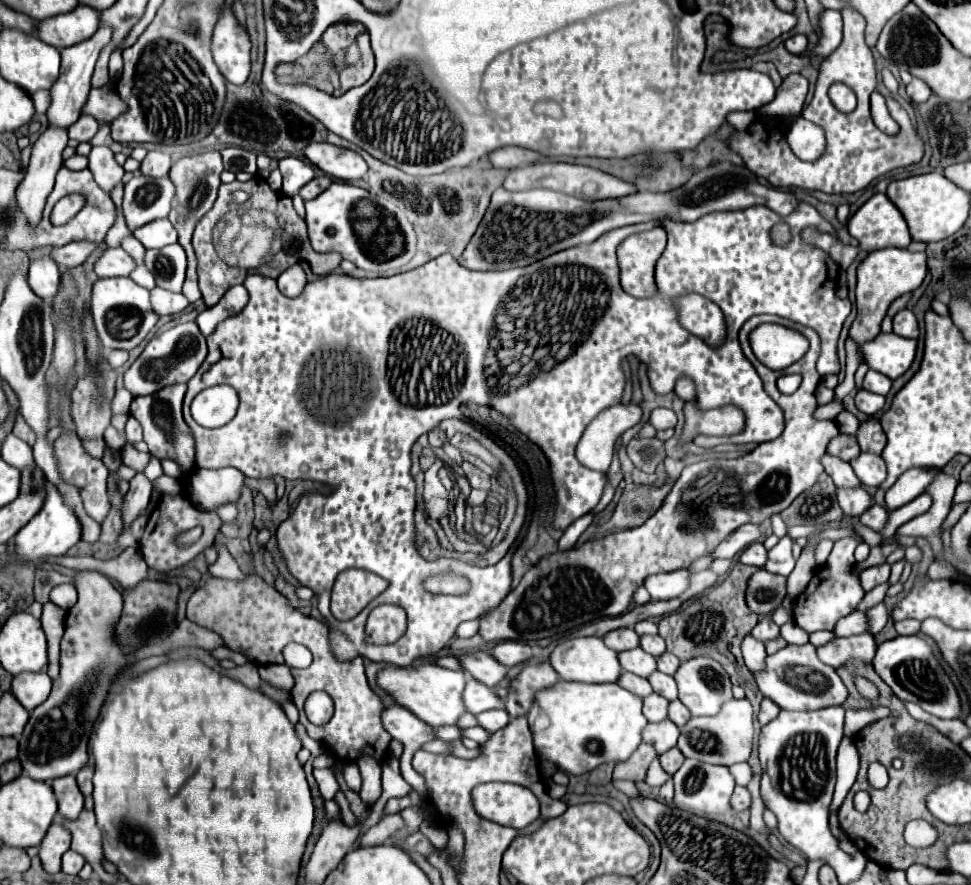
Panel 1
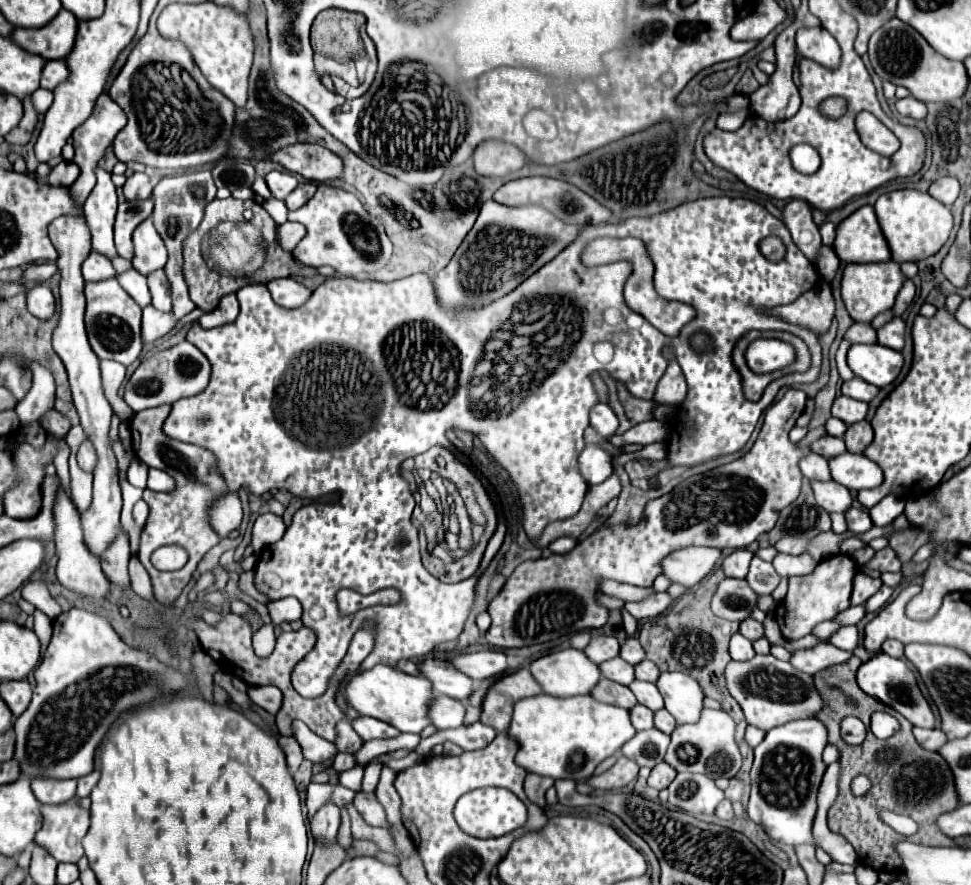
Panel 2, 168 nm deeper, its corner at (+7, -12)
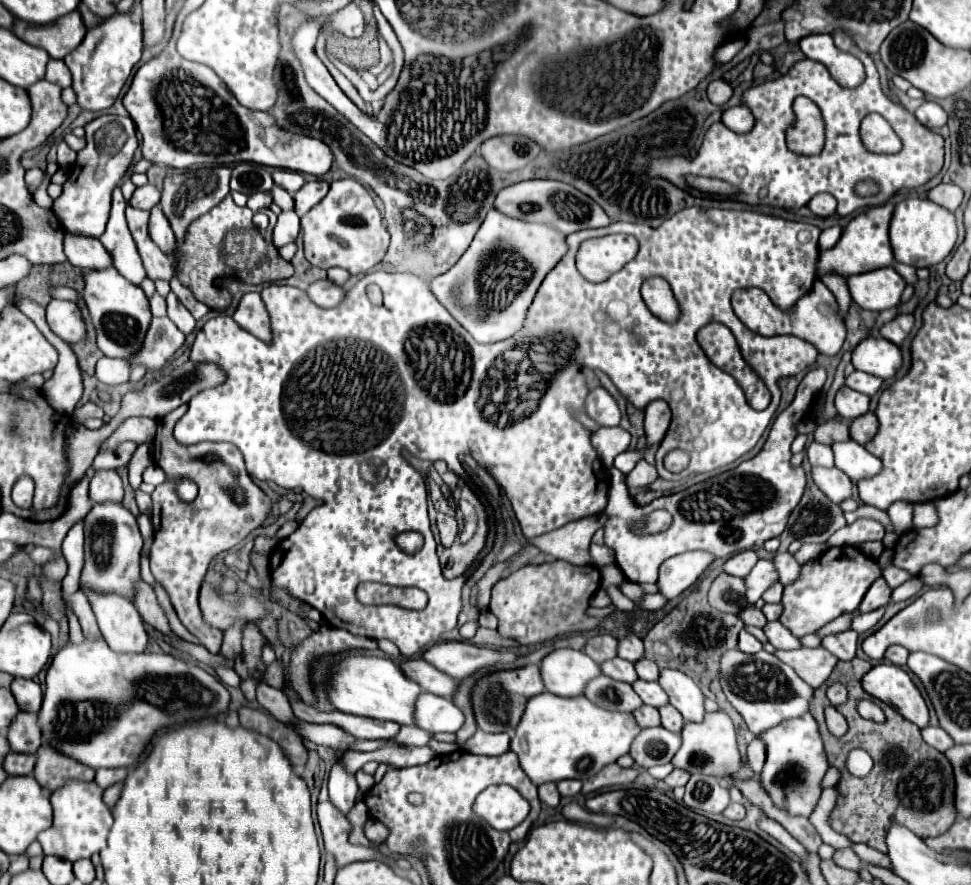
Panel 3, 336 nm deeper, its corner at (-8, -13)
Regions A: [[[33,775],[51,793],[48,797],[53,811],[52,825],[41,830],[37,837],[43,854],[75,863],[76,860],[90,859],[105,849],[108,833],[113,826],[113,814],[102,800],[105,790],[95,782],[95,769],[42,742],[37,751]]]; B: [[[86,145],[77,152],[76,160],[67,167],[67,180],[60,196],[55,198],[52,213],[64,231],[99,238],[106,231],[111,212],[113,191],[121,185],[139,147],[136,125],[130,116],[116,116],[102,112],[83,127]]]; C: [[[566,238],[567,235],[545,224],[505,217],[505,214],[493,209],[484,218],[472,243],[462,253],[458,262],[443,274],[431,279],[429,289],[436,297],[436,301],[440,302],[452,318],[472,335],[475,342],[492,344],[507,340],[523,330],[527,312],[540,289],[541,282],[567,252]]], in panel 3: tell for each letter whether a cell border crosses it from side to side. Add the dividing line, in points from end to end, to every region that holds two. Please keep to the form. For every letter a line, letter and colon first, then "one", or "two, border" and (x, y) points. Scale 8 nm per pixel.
A: two, border (94, 780), (70, 778), (50, 792)
B: one
C: one

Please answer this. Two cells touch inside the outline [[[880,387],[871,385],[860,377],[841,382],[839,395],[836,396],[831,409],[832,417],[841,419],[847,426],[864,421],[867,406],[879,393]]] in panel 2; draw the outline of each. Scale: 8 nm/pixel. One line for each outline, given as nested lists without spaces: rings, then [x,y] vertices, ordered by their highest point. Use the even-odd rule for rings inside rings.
[[[855,377],[848,381],[841,382],[839,386],[839,393],[850,397],[850,399],[855,399],[856,401],[861,401],[864,403],[870,403],[879,393],[880,387],[876,385],[871,385],[864,379],[860,377]]]
[[[839,393],[836,396],[835,402],[833,402],[833,408],[831,409],[832,417],[841,419],[847,426],[854,425],[859,421],[864,421],[867,415],[868,403],[856,401],[850,399],[846,395]]]

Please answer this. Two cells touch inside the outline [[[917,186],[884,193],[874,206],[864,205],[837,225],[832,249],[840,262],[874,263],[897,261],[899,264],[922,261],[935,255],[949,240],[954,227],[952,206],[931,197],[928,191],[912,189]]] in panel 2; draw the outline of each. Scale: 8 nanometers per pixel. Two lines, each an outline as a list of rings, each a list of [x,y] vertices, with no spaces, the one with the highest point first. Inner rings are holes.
[[[917,186],[884,193],[874,204],[879,225],[891,248],[892,261],[899,264],[904,261],[918,262],[935,255],[949,240],[954,227],[952,206],[937,201],[937,198],[931,197],[925,189],[917,191],[912,189],[913,187]]]
[[[864,205],[837,225],[832,249],[840,262],[892,261],[891,248],[881,230],[874,206]]]

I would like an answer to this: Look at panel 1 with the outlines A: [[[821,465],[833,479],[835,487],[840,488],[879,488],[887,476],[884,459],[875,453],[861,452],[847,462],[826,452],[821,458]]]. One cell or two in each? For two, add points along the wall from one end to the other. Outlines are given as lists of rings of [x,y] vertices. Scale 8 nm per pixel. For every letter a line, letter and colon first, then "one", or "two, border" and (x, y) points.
A: two, border (849, 461), (853, 473), (862, 485)

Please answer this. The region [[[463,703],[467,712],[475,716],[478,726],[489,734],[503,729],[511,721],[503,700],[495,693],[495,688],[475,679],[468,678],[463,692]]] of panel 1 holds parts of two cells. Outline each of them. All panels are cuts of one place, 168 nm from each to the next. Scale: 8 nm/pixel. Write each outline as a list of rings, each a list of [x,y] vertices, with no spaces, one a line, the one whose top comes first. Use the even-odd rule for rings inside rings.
[[[468,678],[465,685],[463,703],[467,712],[473,716],[503,706],[503,700],[496,695],[495,688],[481,684],[472,678]]]
[[[504,706],[501,708],[483,711],[479,715],[475,716],[479,727],[483,727],[489,734],[494,734],[498,729],[503,729],[511,718],[506,712]]]

